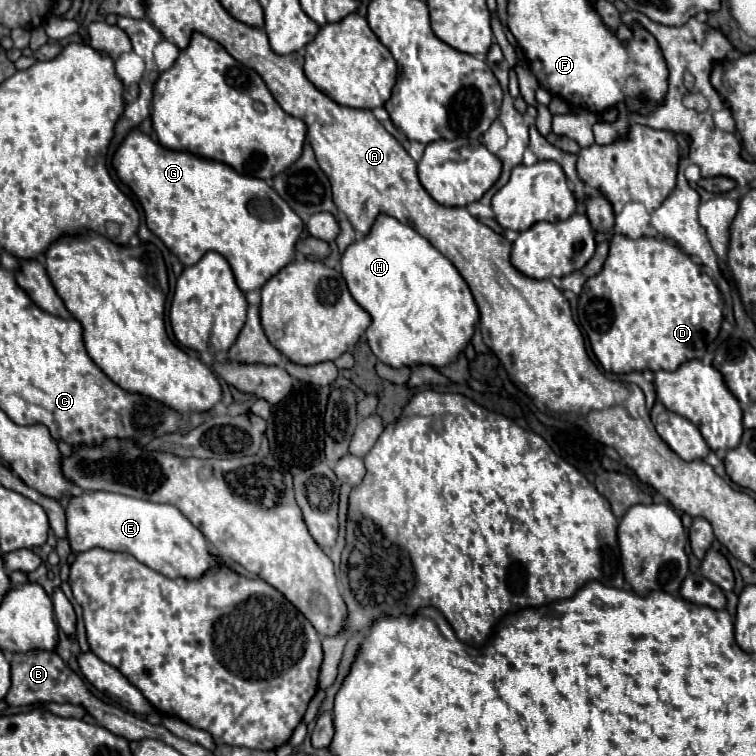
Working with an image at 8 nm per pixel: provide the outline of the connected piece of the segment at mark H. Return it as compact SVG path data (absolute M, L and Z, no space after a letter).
M379 216L371 234L345 250L341 268L351 296L371 316L367 342L383 364L391 368L413 368L423 364L443 368L453 364L471 344L475 324L479 324L479 310L467 282L457 268L411 226L405 226L391 216Z

